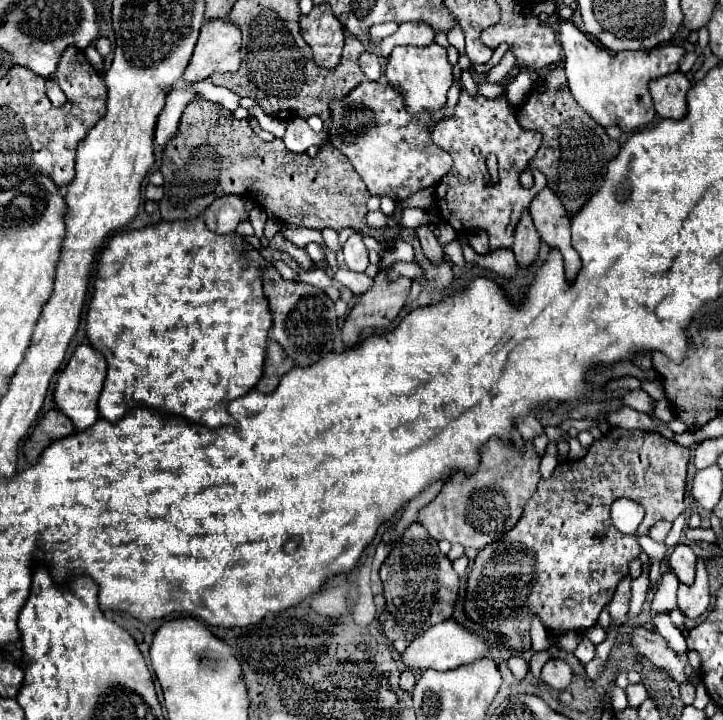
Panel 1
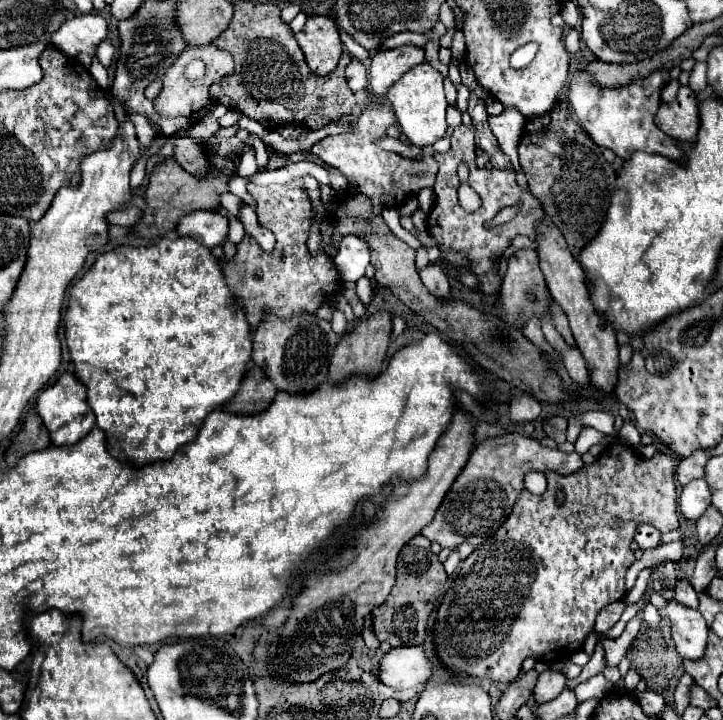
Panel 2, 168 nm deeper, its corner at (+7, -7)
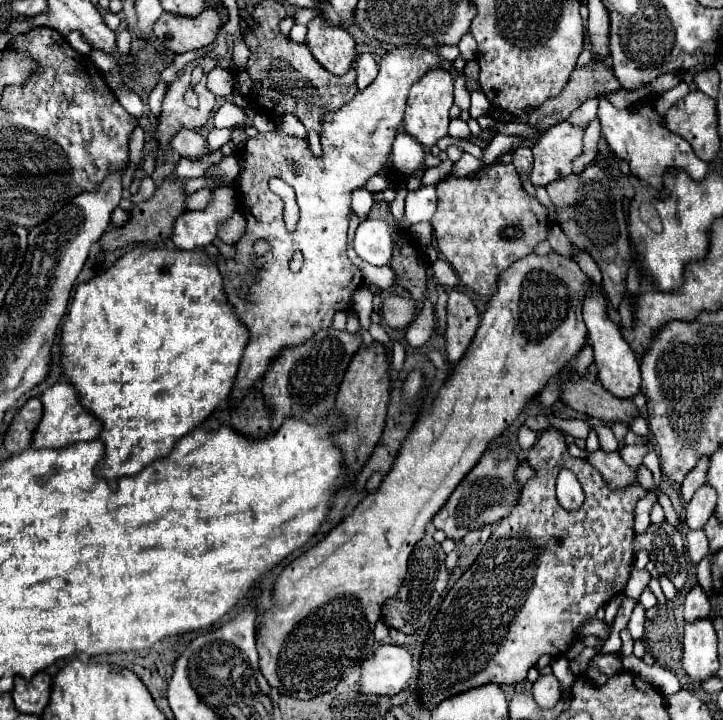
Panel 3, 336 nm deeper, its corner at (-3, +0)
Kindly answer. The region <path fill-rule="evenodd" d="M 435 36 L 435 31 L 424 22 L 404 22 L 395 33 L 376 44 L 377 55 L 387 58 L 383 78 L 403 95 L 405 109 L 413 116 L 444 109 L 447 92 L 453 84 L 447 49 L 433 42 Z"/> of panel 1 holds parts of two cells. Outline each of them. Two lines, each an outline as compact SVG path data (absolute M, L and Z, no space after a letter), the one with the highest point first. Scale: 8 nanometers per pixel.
M404 22L392 35L377 42L377 55L389 58L393 49L399 46L427 47L434 44L435 31L424 22Z
M436 43L427 47L399 46L394 48L387 59L383 78L403 95L405 109L413 116L425 111L431 113L444 109L447 92L454 79L447 49Z

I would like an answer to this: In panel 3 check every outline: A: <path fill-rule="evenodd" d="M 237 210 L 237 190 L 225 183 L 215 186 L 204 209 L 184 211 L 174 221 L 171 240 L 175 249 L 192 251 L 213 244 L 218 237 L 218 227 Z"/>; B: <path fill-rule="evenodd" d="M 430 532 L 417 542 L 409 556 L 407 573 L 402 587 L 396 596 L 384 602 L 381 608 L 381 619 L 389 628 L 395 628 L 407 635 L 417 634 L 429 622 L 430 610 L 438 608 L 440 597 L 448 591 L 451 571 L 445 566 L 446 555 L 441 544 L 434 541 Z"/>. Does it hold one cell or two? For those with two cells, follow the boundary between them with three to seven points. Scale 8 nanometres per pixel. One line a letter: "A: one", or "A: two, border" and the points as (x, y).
A: one
B: one

